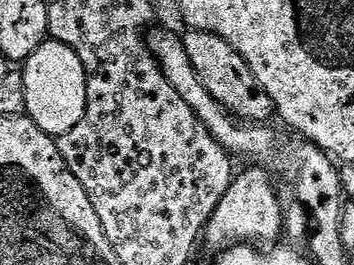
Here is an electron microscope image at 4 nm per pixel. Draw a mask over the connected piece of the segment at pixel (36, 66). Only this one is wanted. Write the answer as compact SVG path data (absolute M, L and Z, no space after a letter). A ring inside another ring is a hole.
M47 41L35 49L24 61L24 97L26 114L44 133L67 135L86 112L86 70L72 49L63 43Z

